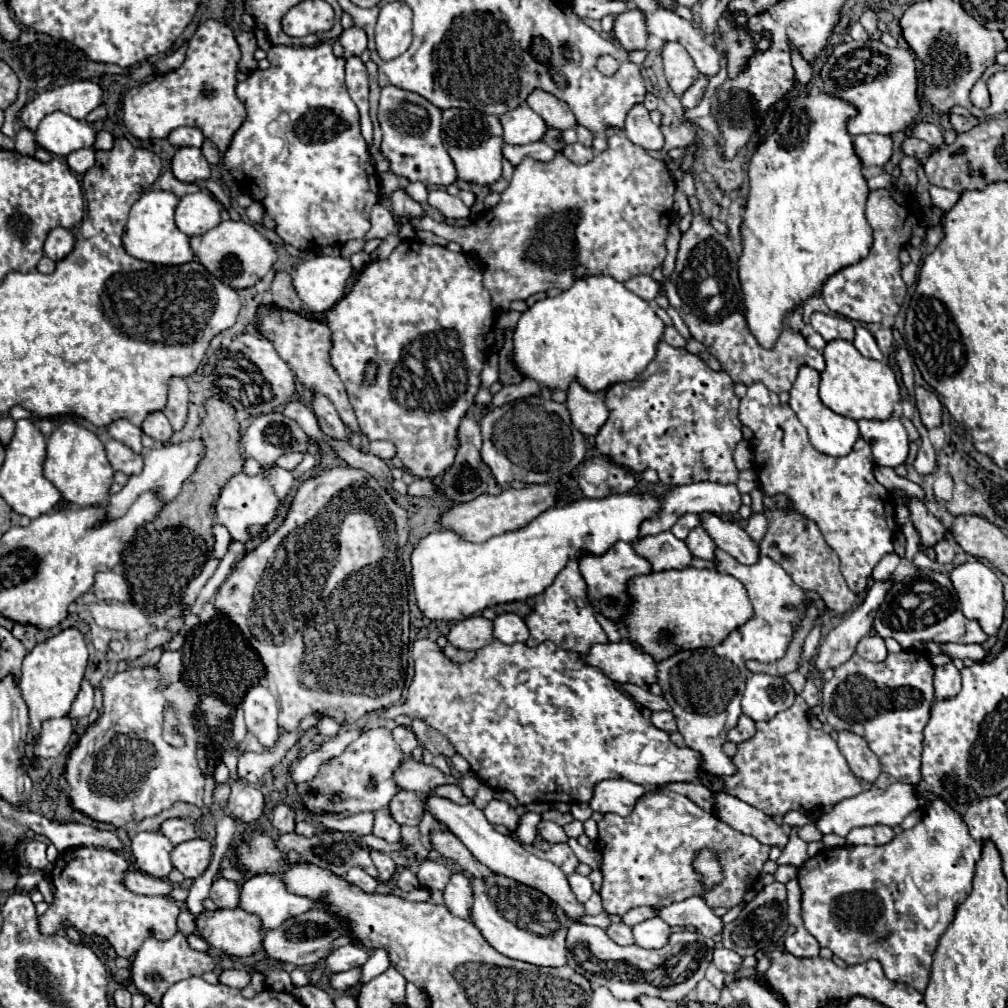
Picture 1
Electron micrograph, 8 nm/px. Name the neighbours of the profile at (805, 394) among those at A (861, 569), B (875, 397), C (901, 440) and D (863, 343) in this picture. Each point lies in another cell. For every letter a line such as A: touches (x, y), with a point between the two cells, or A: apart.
A: touches (811, 442)
B: touches (827, 405)
C: touches (858, 428)
D: apart

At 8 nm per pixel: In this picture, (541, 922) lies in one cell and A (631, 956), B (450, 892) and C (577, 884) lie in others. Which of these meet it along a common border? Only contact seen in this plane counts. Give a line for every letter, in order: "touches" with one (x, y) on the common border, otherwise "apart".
A: touches (565, 942)
B: touches (472, 898)
C: apart

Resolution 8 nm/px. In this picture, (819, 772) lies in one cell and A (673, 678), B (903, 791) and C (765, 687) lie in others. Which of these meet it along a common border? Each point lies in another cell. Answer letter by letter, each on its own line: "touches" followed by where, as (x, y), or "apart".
A: touches (732, 773)
B: touches (851, 796)
C: touches (777, 712)

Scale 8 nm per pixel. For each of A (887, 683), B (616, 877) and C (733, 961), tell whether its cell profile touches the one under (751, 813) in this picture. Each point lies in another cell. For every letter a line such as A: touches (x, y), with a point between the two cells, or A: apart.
A: apart
B: touches (740, 831)
C: apart

